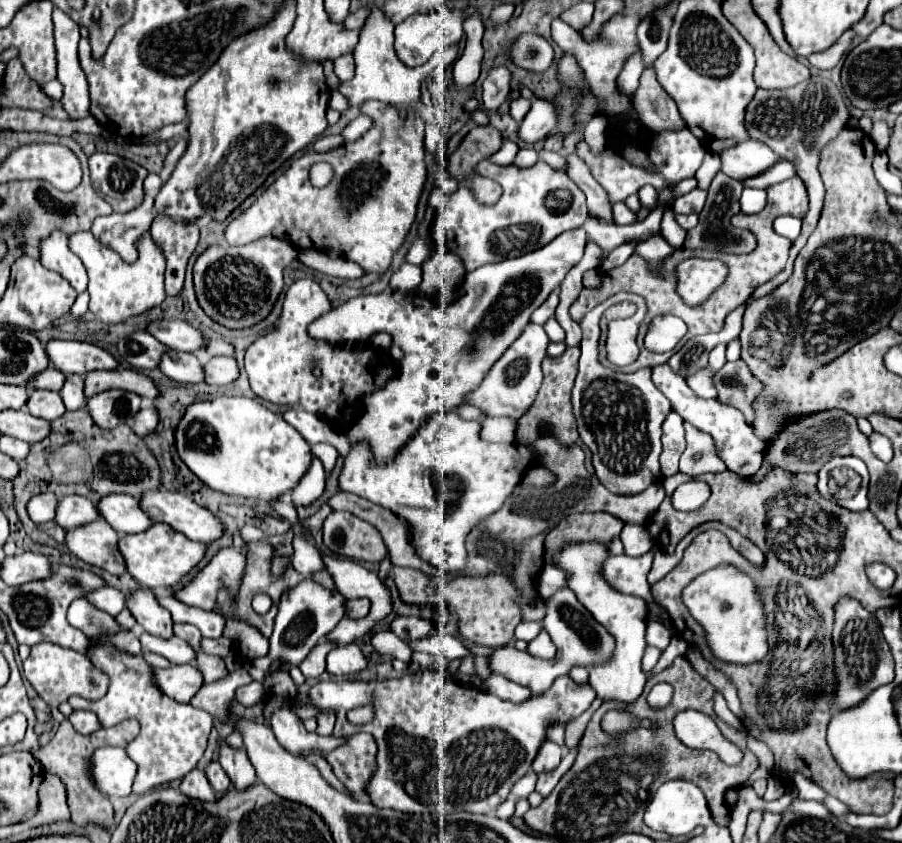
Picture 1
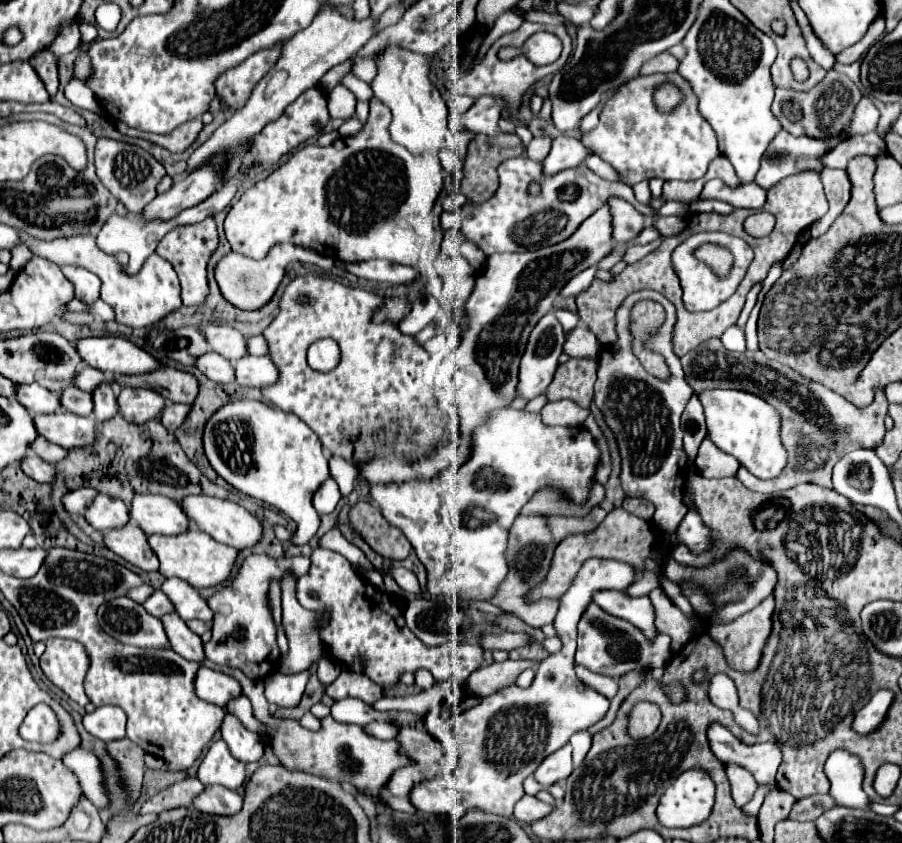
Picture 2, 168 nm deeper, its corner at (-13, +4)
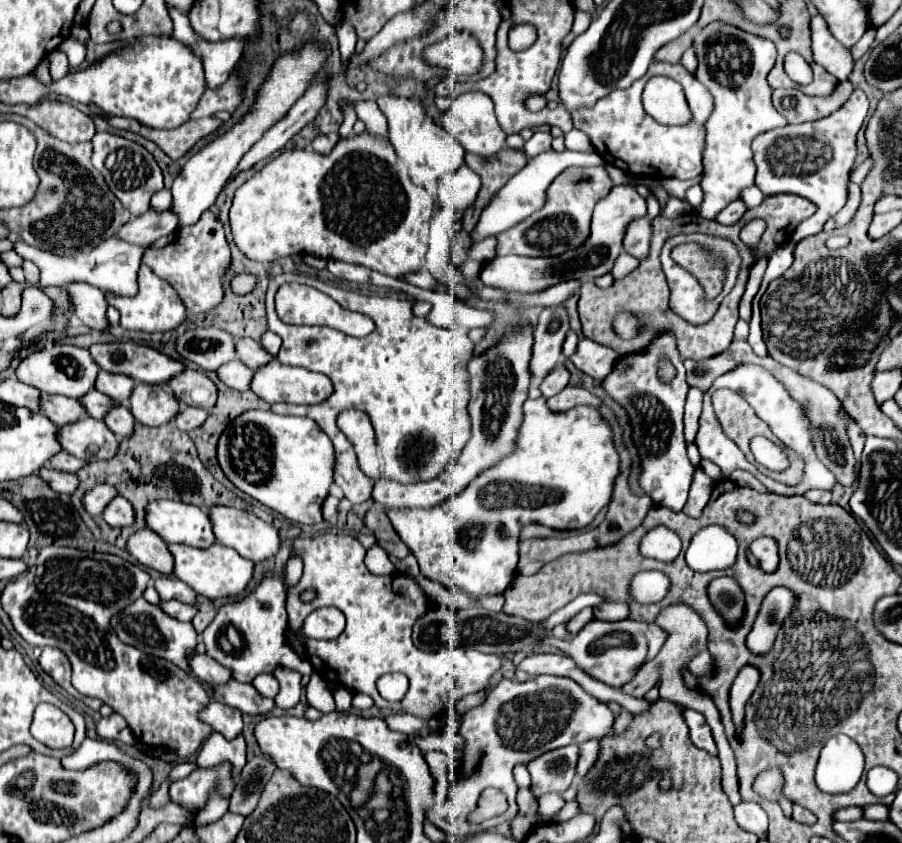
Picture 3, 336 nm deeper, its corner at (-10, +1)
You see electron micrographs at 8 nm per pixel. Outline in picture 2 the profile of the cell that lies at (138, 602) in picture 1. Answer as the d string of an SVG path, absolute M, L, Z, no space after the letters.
M168 614L168 618L162 618L164 628L168 630L168 640L170 648L176 650L182 658L202 664L204 662L204 646L198 634L192 634L188 630L186 622L178 614Z

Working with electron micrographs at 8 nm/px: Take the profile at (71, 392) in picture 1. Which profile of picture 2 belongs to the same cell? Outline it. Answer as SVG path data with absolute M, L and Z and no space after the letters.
M102 386L100 390L94 390L94 416L100 422L106 422L118 414L118 400L110 386Z

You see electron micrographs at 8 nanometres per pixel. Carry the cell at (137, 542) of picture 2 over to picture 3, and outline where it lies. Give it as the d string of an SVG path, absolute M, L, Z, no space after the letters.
M139 529L127 539L127 551L145 567L151 567L163 575L171 575L173 557L167 543L151 529Z

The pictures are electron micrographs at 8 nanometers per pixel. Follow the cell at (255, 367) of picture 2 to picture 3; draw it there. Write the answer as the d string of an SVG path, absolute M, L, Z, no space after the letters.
M273 359L269 365L253 371L251 391L267 403L321 403L333 391L331 381L303 367L289 367Z

